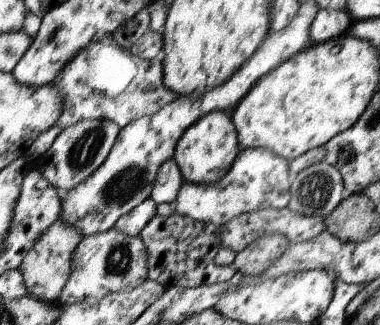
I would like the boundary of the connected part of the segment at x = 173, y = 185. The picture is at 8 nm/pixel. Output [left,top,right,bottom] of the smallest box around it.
[150,158,184,205]

